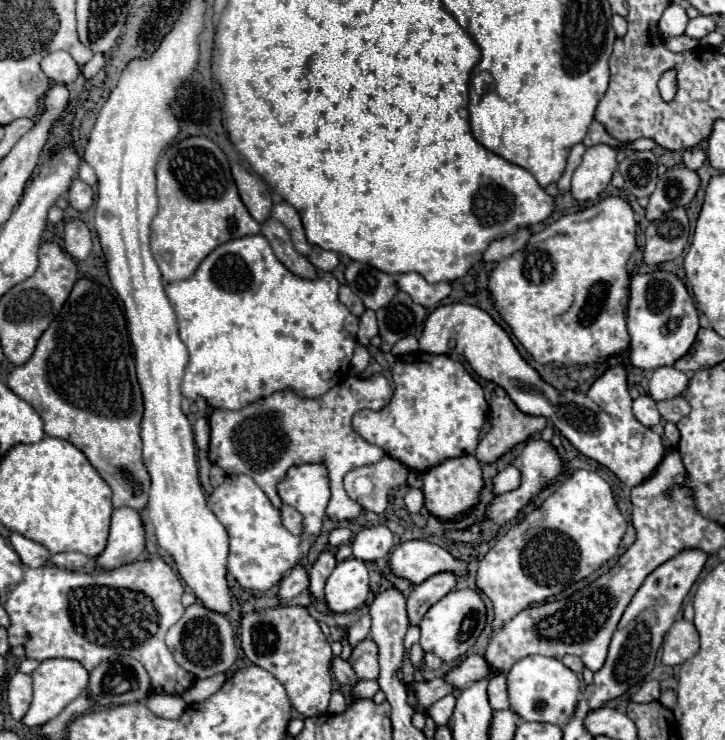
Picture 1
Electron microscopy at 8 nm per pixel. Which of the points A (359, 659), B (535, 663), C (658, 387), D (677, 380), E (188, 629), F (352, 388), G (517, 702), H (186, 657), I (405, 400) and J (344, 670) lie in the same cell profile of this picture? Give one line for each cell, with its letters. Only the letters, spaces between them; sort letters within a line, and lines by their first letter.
A
B G
C D
E H
F
I
J

